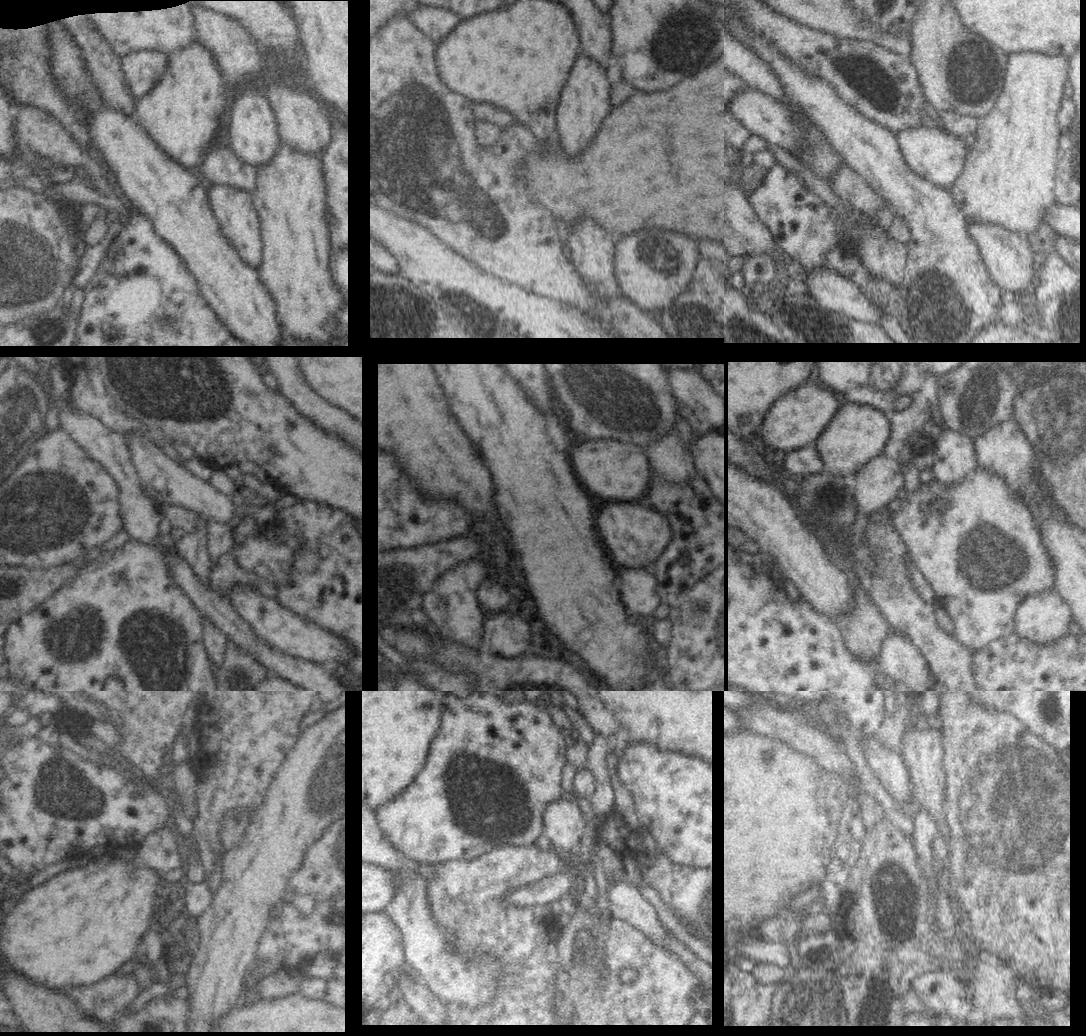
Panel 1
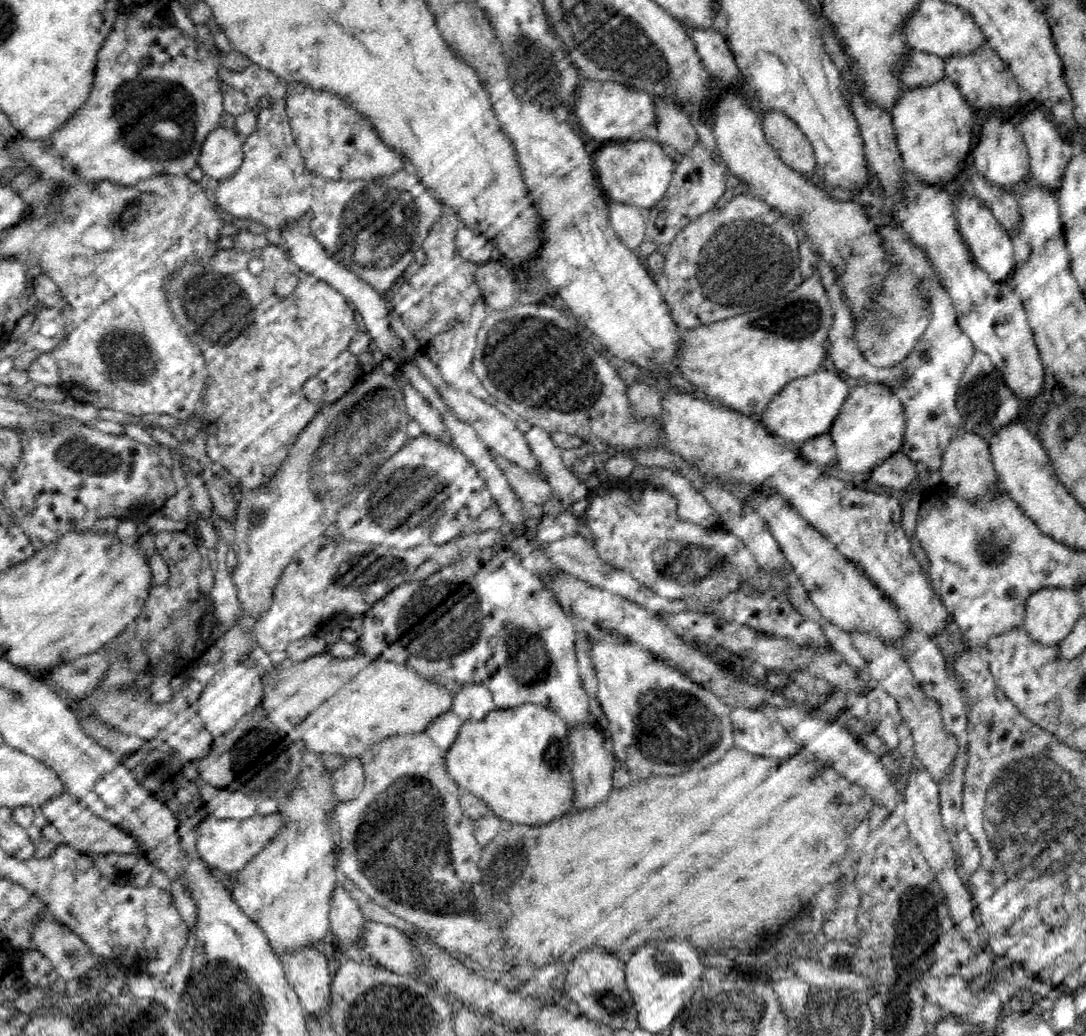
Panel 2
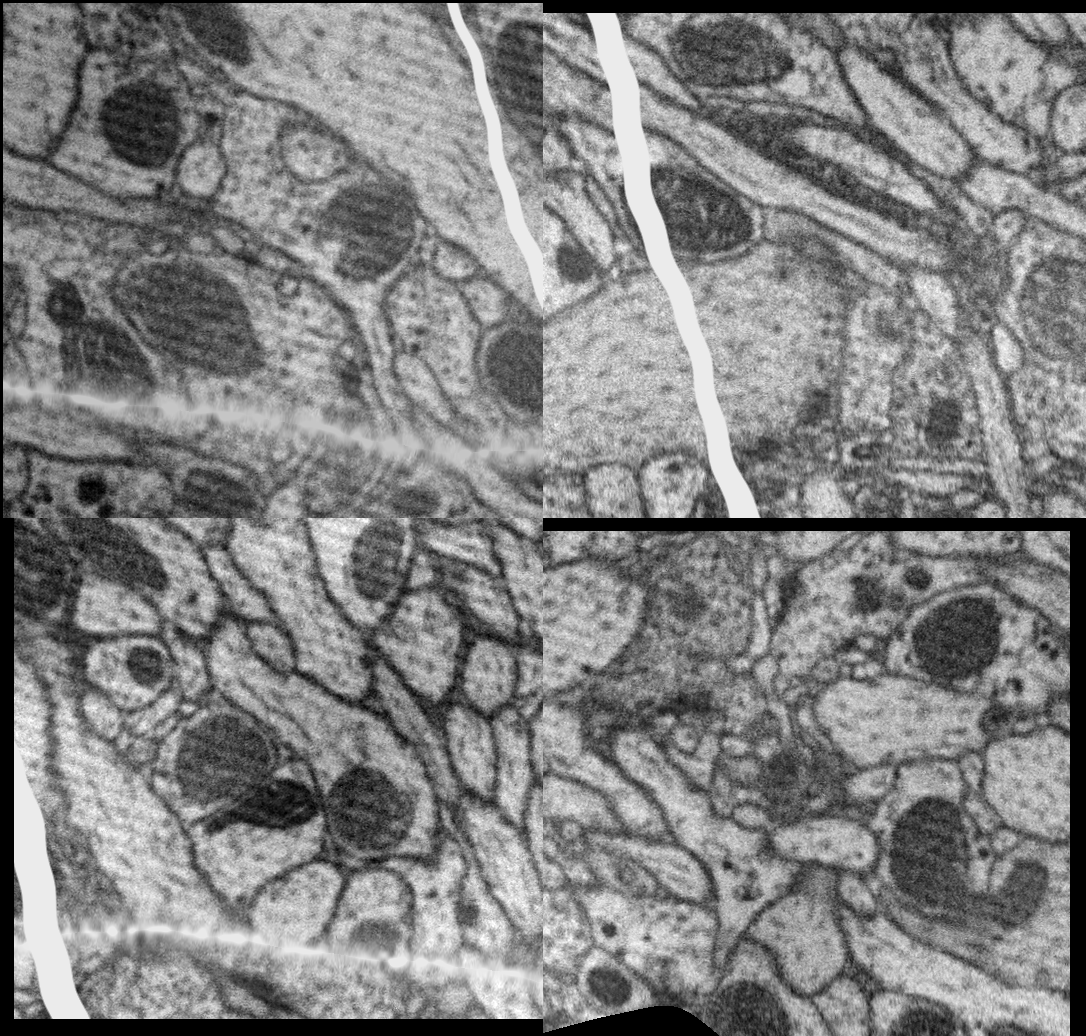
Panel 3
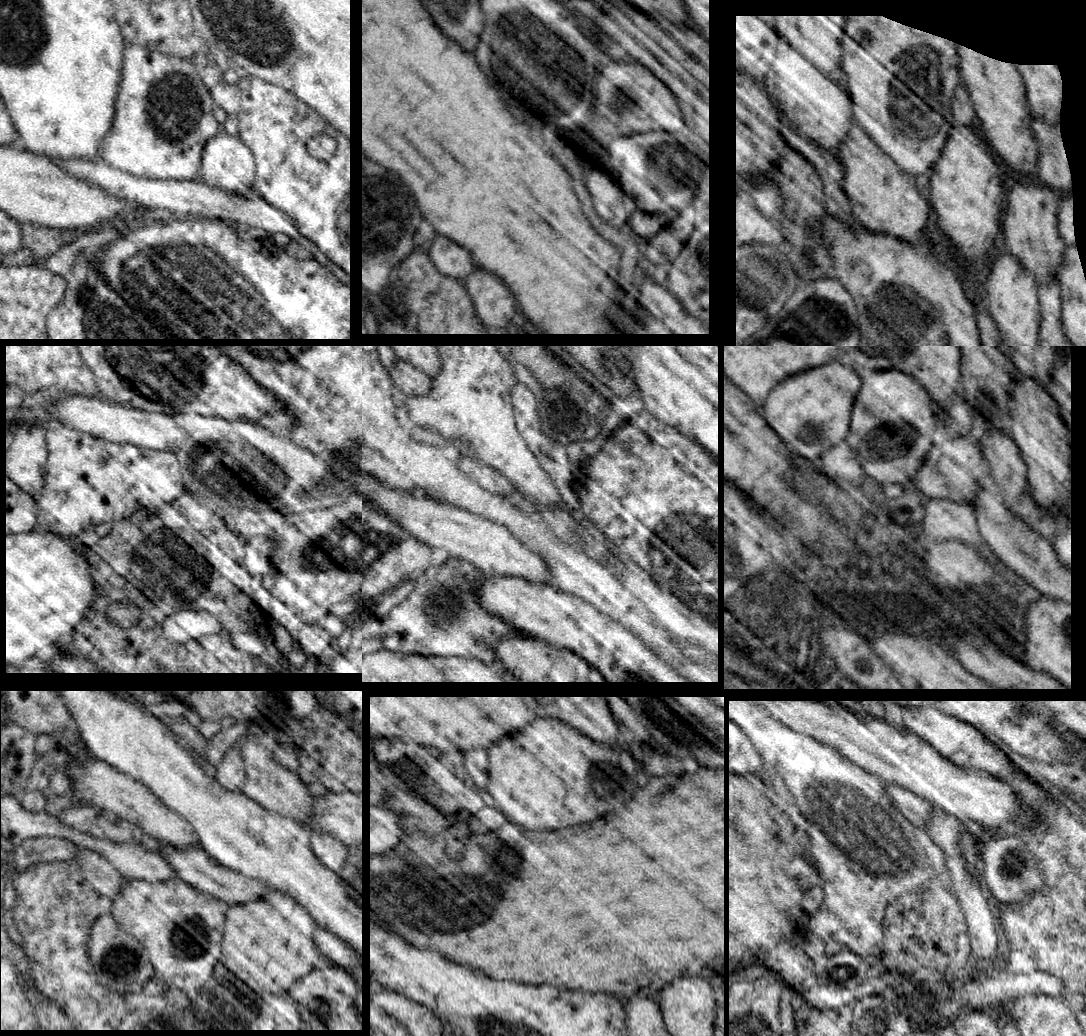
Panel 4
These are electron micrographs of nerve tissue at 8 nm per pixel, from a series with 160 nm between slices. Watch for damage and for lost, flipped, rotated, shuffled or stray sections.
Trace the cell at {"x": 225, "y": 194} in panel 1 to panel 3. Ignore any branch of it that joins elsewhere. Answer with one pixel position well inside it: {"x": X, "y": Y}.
{"x": 471, "y": 745}

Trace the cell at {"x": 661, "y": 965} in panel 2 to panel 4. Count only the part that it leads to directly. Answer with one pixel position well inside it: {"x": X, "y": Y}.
{"x": 688, "y": 1005}

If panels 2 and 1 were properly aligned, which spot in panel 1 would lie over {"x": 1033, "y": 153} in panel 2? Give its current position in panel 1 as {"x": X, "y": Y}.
{"x": 294, "y": 154}

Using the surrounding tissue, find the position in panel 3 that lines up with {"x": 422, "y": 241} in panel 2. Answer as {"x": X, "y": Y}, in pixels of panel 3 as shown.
{"x": 407, "y": 245}

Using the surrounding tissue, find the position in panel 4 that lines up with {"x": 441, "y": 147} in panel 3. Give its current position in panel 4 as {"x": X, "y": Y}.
{"x": 439, "y": 132}

